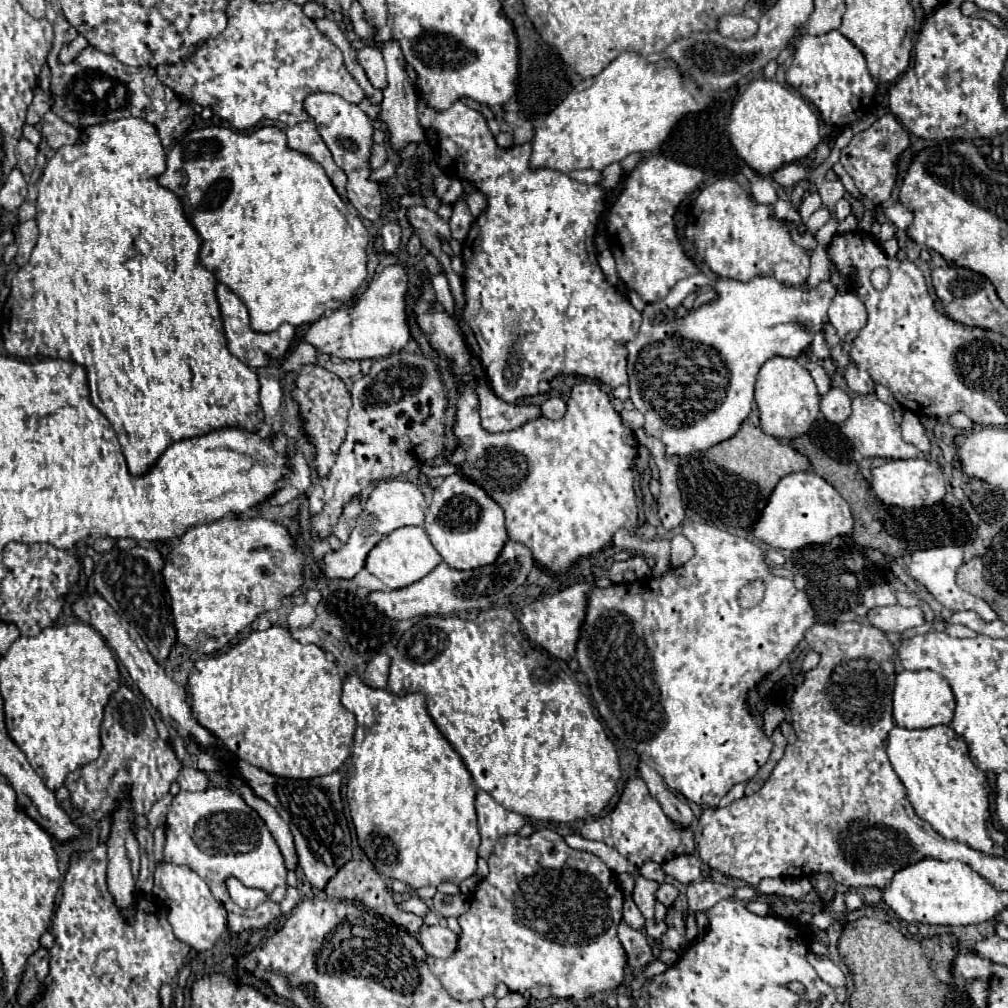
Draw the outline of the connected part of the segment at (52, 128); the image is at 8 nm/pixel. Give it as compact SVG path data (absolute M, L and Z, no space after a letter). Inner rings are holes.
M53 111L43 115L41 121L41 133L51 149L59 149L63 145L73 145L79 141L79 129L65 123L61 117L57 117Z

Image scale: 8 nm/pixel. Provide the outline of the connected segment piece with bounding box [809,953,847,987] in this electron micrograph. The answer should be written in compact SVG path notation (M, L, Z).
M809 953L809 963L811 963L813 969L817 971L817 975L819 975L825 983L829 983L831 987L845 987L847 977L845 977L845 973L843 973L831 959L819 957L819 955L815 955L815 953Z

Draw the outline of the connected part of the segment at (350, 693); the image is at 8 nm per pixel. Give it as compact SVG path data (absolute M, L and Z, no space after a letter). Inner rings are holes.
M359 675L343 679L341 703L357 717L357 731L347 761L347 803L357 831L357 841L381 875L399 879L413 889L423 885L441 885L443 881L459 885L477 871L477 815L475 815L475 785L461 757L451 743L439 733L427 713L425 695L411 693L395 697L387 689L365 685Z

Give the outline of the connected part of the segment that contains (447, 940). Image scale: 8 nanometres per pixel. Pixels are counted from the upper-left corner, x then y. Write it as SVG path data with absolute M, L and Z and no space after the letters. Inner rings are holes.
M421 925L419 933L417 933L419 943L423 945L423 949L427 951L427 955L433 957L441 957L447 959L455 953L457 947L457 935L441 925Z

